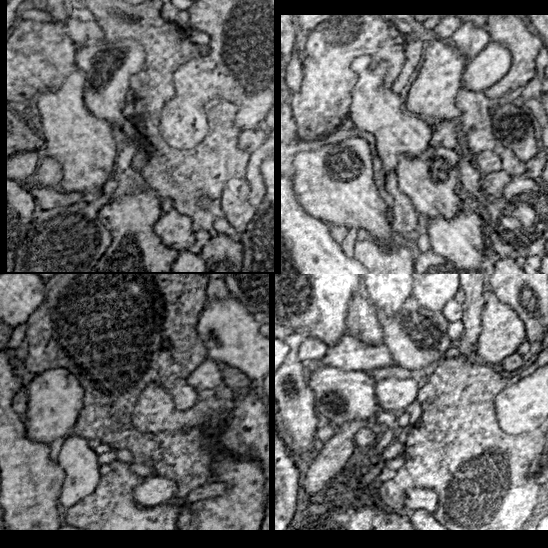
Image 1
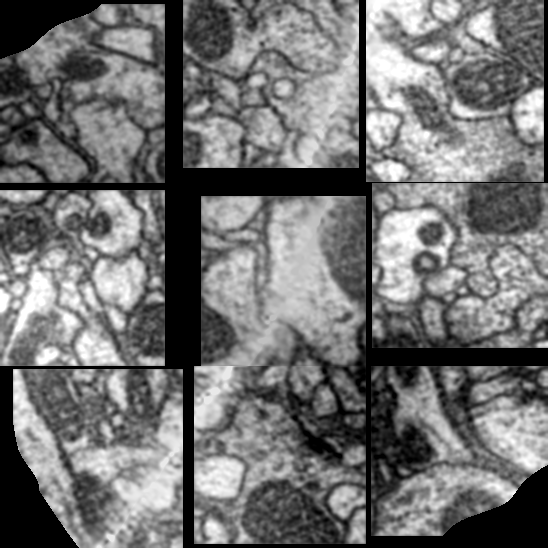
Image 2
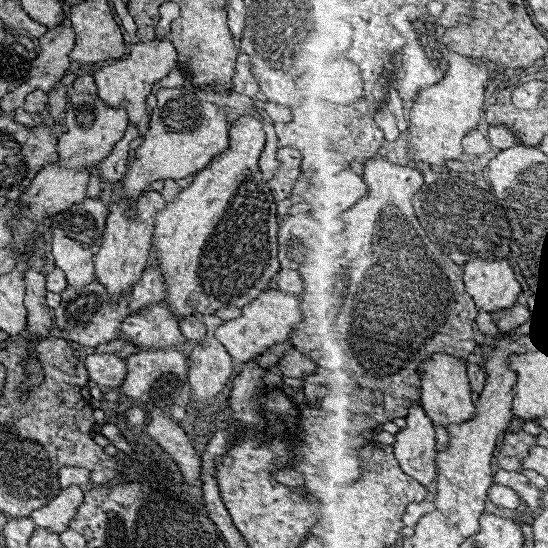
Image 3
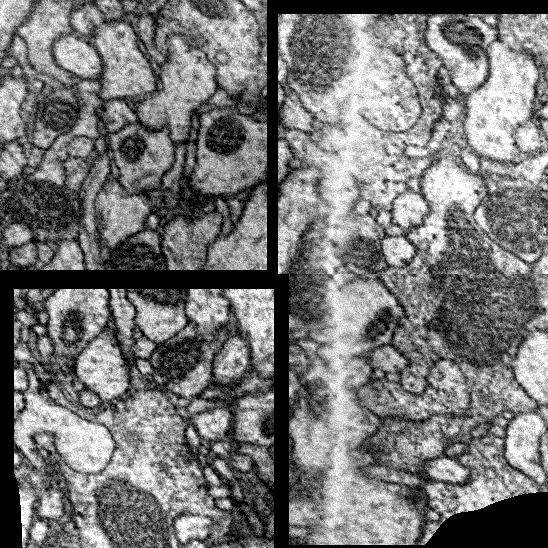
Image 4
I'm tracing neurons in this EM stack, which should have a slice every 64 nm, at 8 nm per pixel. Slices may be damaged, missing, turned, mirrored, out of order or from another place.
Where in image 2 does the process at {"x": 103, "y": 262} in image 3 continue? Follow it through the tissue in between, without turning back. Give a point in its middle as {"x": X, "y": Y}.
{"x": 228, "y": 288}

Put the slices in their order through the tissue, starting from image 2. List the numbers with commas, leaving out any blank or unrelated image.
2, 4, 1, 3

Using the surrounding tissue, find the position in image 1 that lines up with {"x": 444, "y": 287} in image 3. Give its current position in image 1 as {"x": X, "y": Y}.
{"x": 59, "y": 306}

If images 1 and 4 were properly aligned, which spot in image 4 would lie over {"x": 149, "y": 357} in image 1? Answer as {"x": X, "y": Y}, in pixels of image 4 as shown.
{"x": 445, "y": 335}

